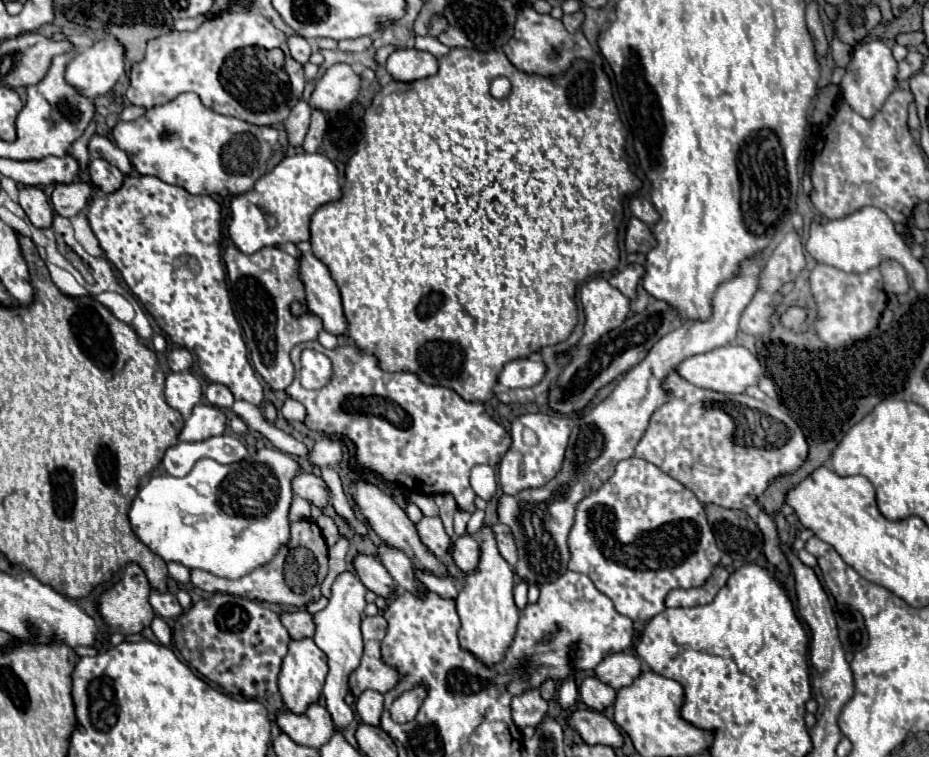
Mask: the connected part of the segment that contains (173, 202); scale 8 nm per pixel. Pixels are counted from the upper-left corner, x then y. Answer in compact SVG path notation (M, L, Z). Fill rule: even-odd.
M124 176L120 190L112 194L96 194L90 200L86 216L106 258L118 268L128 288L138 296L160 330L168 334L174 344L198 356L198 366L210 382L224 384L234 394L234 400L244 400L260 408L264 402L262 384L248 362L246 344L242 340L240 324L234 318L224 282L226 274L222 266L218 202L212 196L188 194L184 188L166 184L156 176Z

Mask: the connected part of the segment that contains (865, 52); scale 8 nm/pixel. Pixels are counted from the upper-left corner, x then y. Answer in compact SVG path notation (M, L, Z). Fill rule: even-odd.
M870 40L870 42L862 42L854 48L852 60L846 66L846 74L840 82L840 92L842 98L864 118L874 116L884 100L890 96L890 92L896 88L896 60L892 58L890 48L882 42L882 40Z

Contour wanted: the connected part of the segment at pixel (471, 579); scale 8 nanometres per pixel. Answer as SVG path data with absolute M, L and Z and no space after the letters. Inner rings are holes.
M484 526L478 538L480 538L480 562L472 574L464 576L460 594L456 598L456 610L462 620L458 638L462 648L470 650L484 664L492 666L504 658L510 640L514 638L520 614L512 598L514 572L508 566L508 562L500 558L500 552L496 550L496 534L492 534L490 526Z

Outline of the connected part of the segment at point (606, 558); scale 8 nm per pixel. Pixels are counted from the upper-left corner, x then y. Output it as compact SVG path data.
M628 458L616 466L612 478L608 478L596 492L588 494L576 504L574 526L568 536L570 564L574 572L586 574L594 586L606 594L614 608L640 622L648 622L660 614L664 598L676 588L696 588L712 576L712 570L720 564L720 550L714 534L708 526L704 506L698 498L670 476L660 476L660 470L642 458Z

